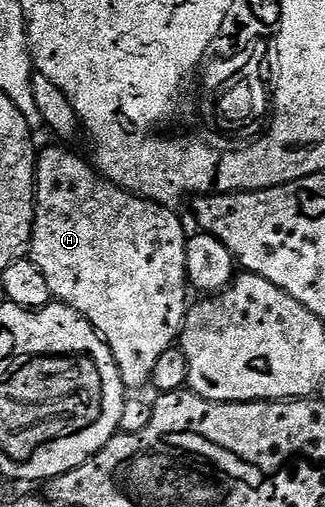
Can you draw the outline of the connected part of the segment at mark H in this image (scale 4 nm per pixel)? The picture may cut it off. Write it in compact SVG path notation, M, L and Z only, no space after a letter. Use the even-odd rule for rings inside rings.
M58 147L62 148L46 148L43 150L43 152L41 149L41 151L39 151L36 156L36 183L34 186L34 229L32 230L32 238L30 239L30 251L28 253L28 258L36 266L40 266L40 274L44 274L44 279L48 282L48 290L52 290L54 300L57 301L57 303L66 304L72 310L79 312L82 317L94 327L99 336L101 336L102 339L105 340L106 345L108 345L112 350L114 361L116 362L116 366L120 370L120 378L122 379L123 384L126 385L127 389L134 390L134 388L142 388L146 383L149 382L150 379L153 378L154 371L157 370L158 363L160 363L162 360L162 355L164 355L165 352L173 346L173 344L175 347L176 341L182 335L182 324L186 320L186 313L188 311L188 299L186 300L186 292L188 293L188 281L186 278L186 241L188 239L188 231L186 232L185 226L182 225L181 218L178 217L176 213L174 213L177 211L175 211L173 207L164 204L155 204L143 197L135 196L133 192L127 192L125 188L120 188L117 184L110 183L110 181L107 180L105 176L95 171L89 159L81 160L81 158L78 157L76 153L69 152L69 150L66 149L69 147Z

